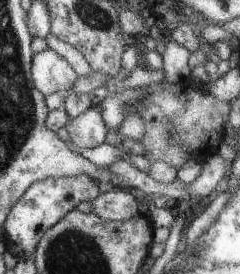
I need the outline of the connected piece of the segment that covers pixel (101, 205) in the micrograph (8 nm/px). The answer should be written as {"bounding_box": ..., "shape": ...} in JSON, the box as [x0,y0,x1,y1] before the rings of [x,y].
{"bounding_box":[92,190,144,221],"shape":[[[112,190],[99,194],[92,201],[92,212],[107,221],[127,221],[136,215],[144,215],[143,204],[129,190]]]}

